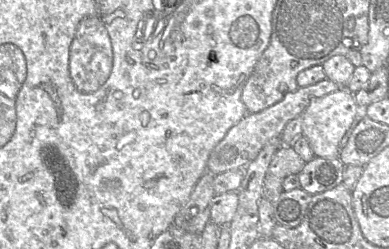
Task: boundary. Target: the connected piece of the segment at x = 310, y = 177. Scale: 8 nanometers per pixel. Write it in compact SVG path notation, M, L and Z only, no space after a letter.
M316 156L299 173L301 187L314 195L343 182L345 165L339 157Z

